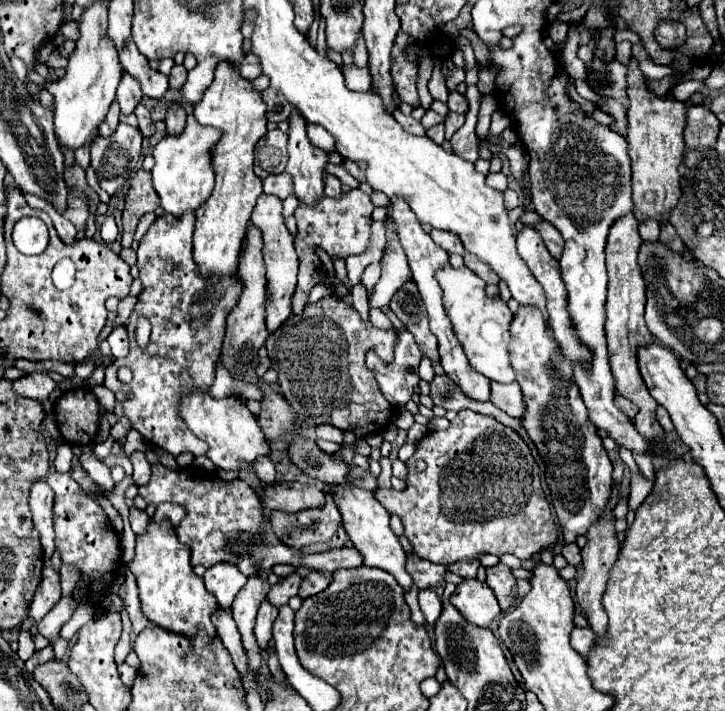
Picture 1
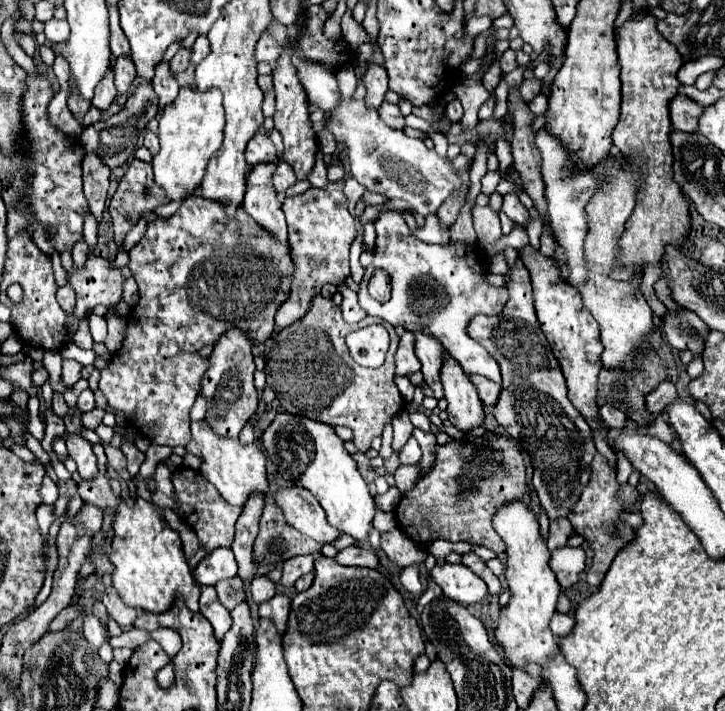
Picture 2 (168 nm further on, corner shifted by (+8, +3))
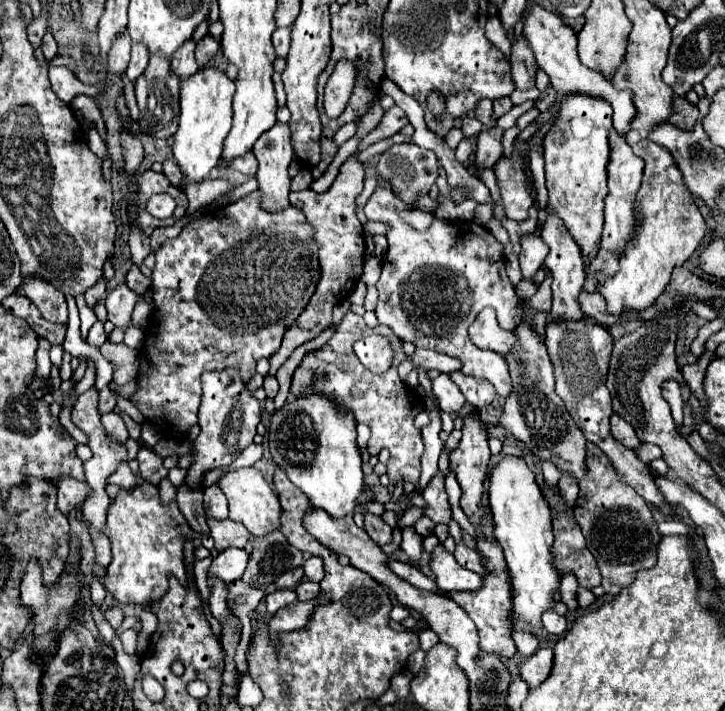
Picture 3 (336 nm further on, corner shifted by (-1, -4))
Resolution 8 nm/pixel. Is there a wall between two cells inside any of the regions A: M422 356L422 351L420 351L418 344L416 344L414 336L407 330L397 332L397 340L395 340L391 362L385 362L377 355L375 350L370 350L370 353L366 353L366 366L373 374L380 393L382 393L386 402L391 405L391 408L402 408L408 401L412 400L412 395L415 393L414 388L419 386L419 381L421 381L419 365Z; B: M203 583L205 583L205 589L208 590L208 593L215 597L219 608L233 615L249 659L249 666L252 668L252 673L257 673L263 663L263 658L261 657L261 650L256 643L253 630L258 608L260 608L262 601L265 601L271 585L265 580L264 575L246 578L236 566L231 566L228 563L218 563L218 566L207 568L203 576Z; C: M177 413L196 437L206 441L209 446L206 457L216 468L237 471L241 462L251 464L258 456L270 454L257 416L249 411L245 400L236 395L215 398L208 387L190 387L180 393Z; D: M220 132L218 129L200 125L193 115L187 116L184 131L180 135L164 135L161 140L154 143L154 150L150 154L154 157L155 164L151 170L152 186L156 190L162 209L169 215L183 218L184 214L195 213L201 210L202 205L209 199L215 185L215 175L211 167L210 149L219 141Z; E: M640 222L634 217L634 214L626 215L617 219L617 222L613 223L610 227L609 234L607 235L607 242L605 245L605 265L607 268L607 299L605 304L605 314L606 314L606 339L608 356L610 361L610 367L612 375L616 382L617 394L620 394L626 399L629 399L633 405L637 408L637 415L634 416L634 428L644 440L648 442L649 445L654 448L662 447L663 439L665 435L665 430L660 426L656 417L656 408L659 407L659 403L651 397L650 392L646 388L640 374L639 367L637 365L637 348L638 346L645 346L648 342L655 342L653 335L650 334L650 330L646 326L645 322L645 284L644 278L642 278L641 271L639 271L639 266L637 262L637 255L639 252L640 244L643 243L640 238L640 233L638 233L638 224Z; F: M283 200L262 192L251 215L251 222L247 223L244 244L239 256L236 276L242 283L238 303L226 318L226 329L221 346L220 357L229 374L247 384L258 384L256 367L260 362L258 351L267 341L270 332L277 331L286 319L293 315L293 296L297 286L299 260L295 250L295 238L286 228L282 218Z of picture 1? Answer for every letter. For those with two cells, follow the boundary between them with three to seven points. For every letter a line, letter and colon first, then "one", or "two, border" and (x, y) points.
A: one
B: two, border (247, 578), (245, 584), (237, 592), (230, 612)
C: one
D: one
E: one
F: two, border (251, 222), (260, 229), (263, 239), (267, 292), (264, 324), (269, 332)

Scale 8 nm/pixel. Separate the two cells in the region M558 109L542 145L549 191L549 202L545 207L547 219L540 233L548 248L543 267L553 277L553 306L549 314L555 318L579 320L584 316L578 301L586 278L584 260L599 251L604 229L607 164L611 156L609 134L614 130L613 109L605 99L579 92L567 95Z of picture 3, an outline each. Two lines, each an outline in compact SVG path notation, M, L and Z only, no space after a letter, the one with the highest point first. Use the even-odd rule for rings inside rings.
M579 92L567 95L558 109L542 145L549 191L548 207L563 220L583 257L591 258L599 251L604 229L607 164L611 156L609 134L614 130L613 109L605 99Z
M548 206L545 207L545 213L547 214L547 219L545 219L545 225L541 229L540 236L548 248L548 254L546 255L543 267L552 273L553 277L551 284L553 306L549 314L554 315L555 318L579 320L584 316L578 299L583 291L586 278L585 258L581 253L578 243L575 242L570 231L565 227L563 220Z

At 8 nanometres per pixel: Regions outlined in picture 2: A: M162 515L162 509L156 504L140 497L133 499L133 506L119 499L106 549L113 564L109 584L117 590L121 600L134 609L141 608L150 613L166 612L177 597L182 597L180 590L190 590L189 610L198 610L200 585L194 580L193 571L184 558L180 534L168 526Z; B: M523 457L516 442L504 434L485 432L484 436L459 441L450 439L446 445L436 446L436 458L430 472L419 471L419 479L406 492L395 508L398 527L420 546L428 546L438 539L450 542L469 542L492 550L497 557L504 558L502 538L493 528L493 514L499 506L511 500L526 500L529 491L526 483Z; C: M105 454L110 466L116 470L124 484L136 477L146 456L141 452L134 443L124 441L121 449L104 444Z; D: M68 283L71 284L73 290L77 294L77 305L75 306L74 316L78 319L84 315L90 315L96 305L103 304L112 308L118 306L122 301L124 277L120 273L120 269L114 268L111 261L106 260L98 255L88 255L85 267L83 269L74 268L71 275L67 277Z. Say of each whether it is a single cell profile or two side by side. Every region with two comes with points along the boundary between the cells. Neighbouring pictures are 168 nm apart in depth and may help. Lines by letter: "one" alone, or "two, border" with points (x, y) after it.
A: one
B: one
C: two, border (121, 449), (126, 461), (127, 471), (132, 478)
D: one

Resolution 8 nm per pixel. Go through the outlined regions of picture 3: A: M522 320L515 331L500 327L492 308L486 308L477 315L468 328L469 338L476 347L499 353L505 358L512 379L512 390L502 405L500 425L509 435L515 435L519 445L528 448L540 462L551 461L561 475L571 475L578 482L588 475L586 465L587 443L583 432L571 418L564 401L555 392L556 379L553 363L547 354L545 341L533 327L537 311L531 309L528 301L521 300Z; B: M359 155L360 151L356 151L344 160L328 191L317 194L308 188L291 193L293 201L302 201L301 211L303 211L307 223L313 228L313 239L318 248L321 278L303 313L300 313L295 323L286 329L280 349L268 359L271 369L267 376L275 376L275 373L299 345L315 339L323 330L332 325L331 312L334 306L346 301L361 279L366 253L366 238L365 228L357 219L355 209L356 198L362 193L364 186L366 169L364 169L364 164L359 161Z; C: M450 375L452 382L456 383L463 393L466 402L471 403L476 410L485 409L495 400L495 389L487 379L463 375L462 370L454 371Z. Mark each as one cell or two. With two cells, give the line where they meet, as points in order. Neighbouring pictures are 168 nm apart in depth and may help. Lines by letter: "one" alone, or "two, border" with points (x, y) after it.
A: one
B: one
C: one

